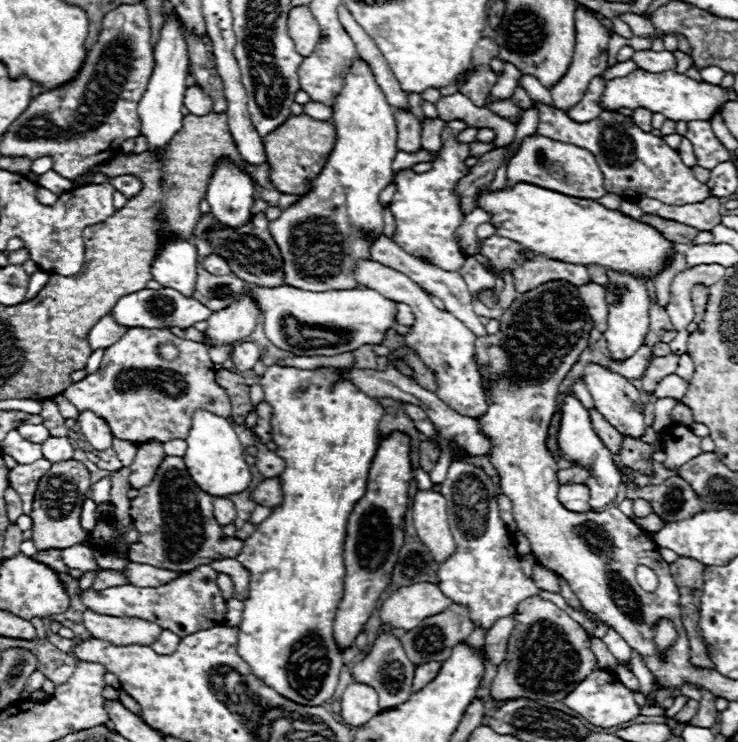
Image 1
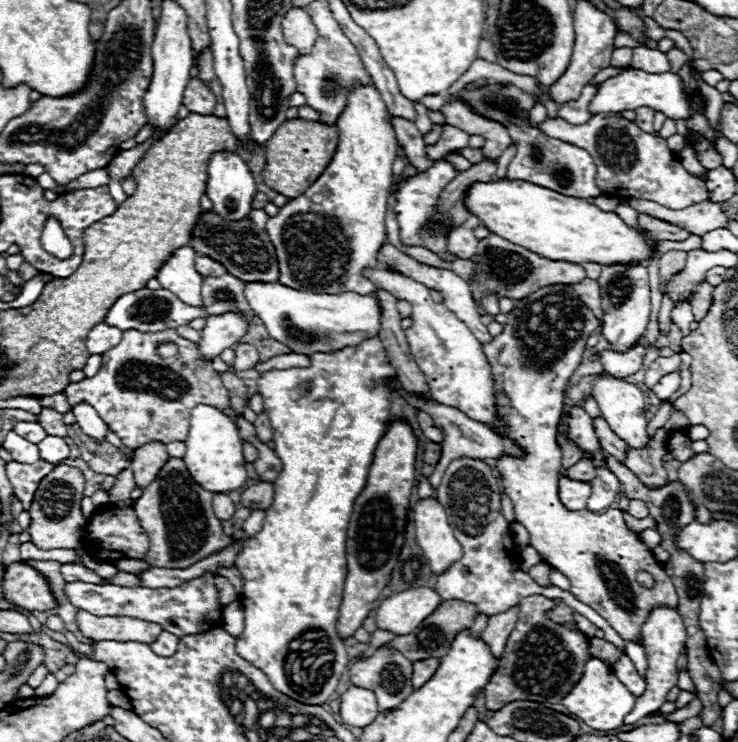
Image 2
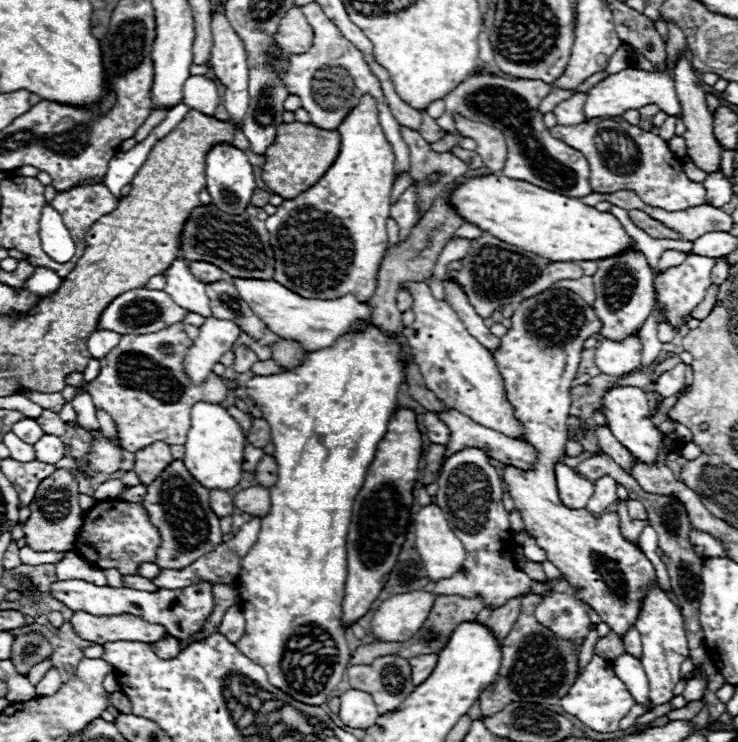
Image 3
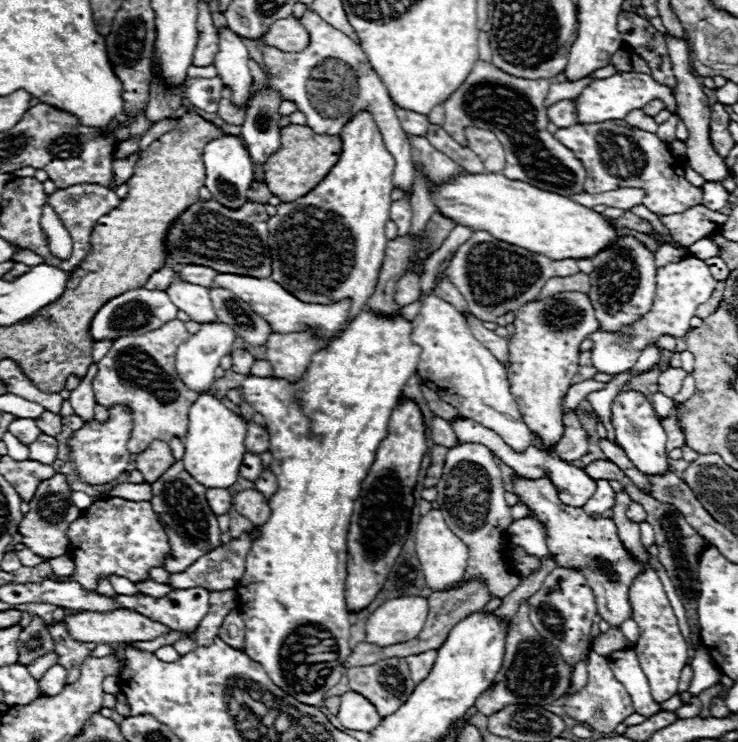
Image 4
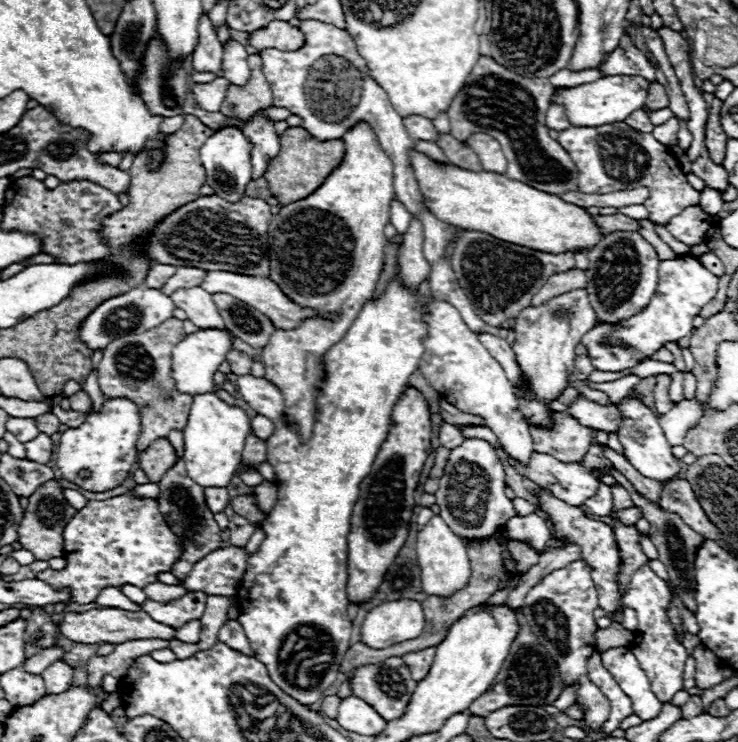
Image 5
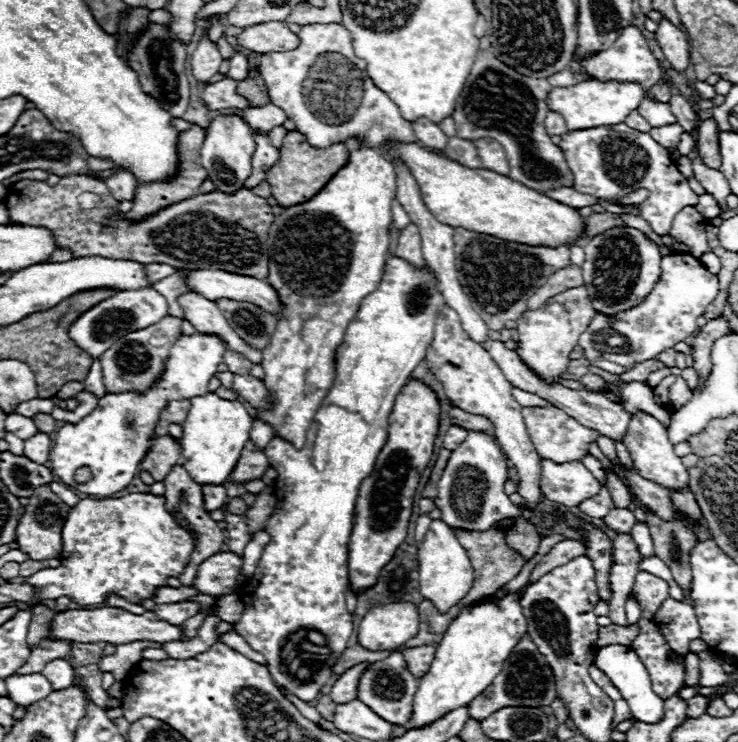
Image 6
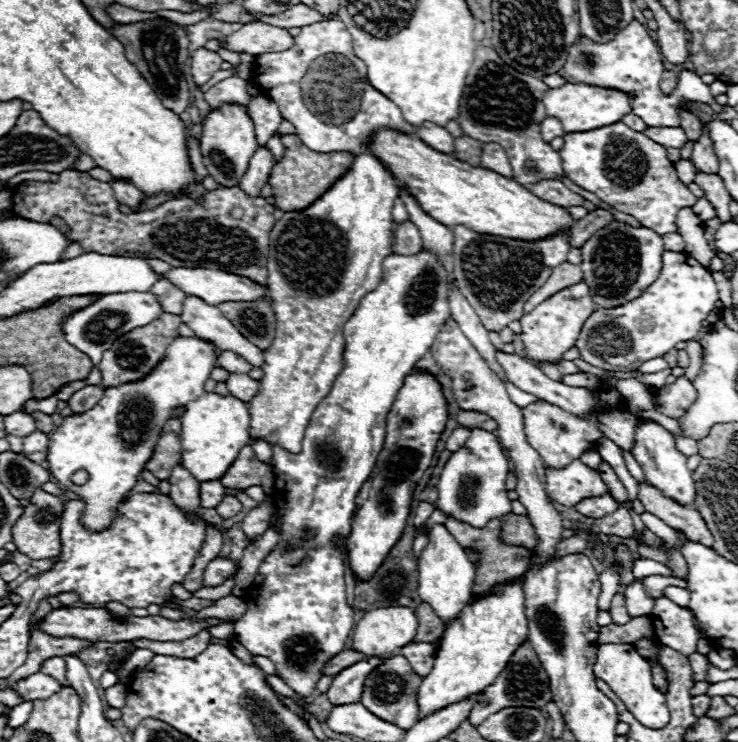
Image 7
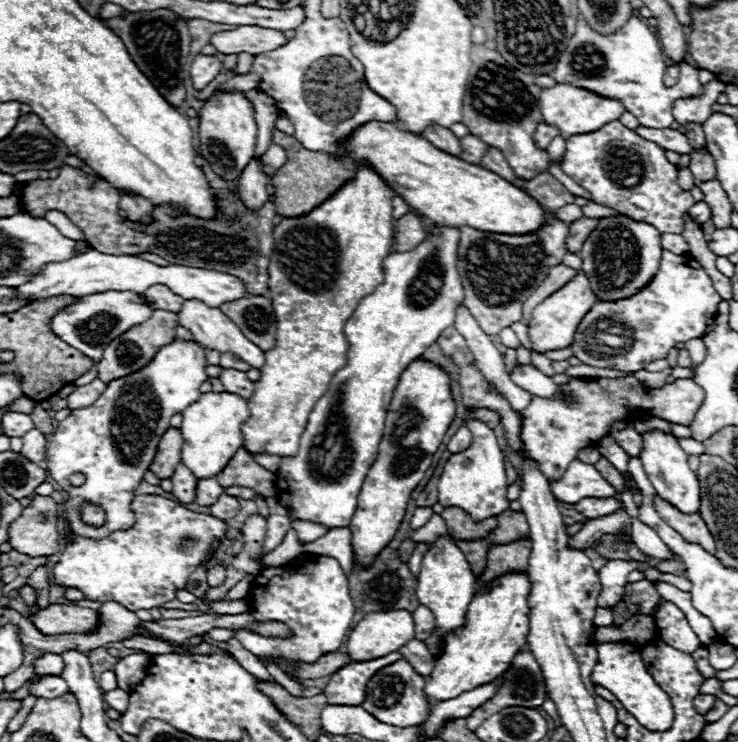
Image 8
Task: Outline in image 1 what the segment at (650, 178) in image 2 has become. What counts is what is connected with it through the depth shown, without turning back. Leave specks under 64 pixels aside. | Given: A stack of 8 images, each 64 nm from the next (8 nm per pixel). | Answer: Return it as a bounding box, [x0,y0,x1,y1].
[534,102,710,206]

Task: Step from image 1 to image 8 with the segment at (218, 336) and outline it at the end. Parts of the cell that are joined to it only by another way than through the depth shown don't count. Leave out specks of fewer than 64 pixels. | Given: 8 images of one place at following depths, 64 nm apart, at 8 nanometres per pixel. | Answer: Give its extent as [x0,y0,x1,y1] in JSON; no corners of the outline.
[46,340,208,540]

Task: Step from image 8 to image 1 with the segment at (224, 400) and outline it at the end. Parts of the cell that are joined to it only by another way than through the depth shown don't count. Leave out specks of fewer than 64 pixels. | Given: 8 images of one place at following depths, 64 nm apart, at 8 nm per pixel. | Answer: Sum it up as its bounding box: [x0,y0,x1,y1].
[182,410,250,496]

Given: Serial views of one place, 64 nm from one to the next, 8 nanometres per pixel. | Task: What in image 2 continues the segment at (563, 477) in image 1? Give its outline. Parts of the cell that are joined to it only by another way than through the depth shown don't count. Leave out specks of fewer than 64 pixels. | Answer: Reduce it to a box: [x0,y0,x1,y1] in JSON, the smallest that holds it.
[566,458,596,482]

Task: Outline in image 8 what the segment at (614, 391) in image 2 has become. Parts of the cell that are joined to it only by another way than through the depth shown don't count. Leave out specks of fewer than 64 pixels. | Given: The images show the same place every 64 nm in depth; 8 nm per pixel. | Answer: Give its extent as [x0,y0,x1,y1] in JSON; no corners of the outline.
[640,432,700,514]

